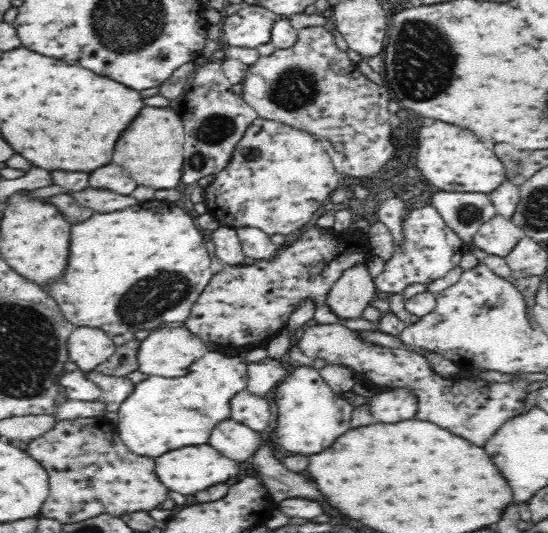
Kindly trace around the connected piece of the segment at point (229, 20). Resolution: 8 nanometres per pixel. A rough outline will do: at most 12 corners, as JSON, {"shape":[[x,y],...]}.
{"shape":[[259,6],[224,16],[229,46],[255,48],[271,42],[280,18]]}

